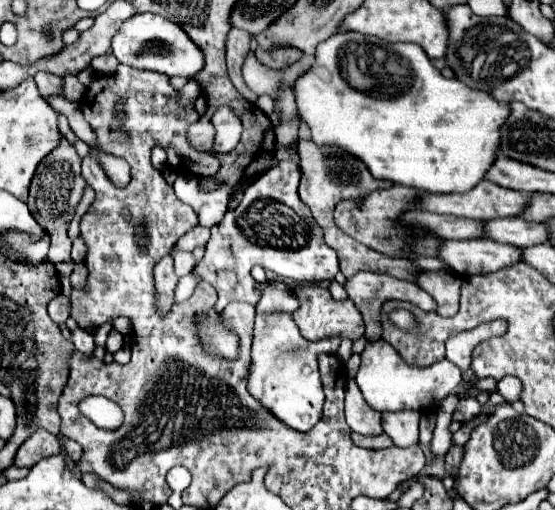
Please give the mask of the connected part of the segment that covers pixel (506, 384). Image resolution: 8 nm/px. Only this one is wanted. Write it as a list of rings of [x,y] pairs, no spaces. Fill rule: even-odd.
[[[502,377],[496,385],[496,391],[508,401],[514,403],[520,399],[520,383],[516,381],[516,377]]]

